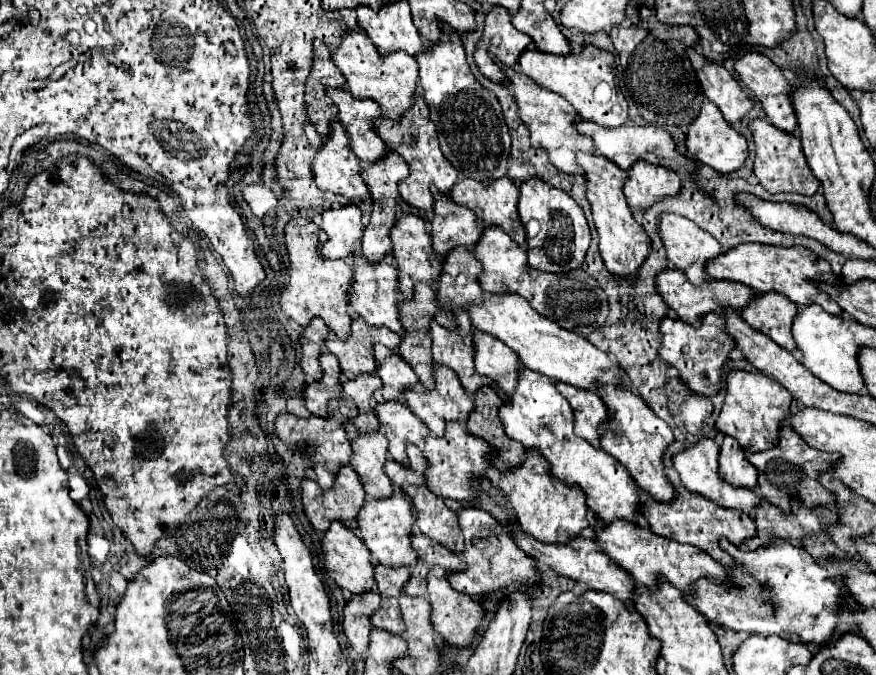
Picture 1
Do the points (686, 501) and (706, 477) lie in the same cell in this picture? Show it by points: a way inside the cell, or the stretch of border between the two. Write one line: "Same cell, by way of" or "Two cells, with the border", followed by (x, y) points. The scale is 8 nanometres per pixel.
Two cells, with the border (683, 485), (687, 490), (712, 500), (717, 506), (740, 510), (745, 514), (753, 515)

